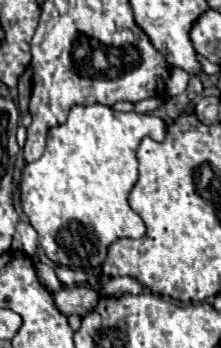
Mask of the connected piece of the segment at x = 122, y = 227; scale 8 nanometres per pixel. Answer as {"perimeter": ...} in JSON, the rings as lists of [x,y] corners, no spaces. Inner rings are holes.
{"perimeter":[[[74,105],[68,113],[68,119],[62,125],[56,125],[48,131],[46,149],[40,159],[28,163],[22,171],[20,181],[20,203],[22,211],[30,219],[30,225],[38,233],[38,243],[44,253],[56,265],[80,267],[80,269],[98,269],[104,261],[106,247],[120,239],[132,237],[140,239],[146,233],[144,221],[128,205],[128,193],[138,179],[138,159],[136,149],[144,137],[162,141],[166,133],[164,121],[152,115],[142,113],[118,113],[108,105]]]}

